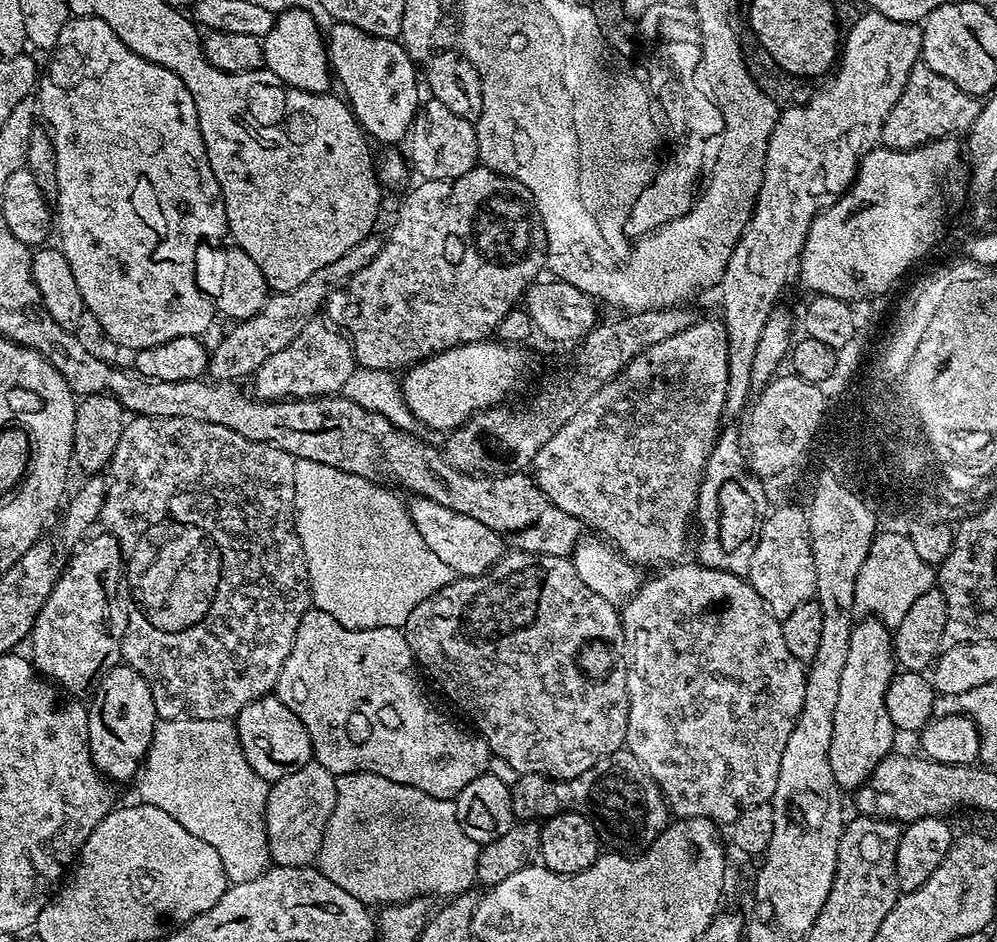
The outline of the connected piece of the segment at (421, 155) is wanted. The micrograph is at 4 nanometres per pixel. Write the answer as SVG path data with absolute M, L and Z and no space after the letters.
M431 98L425 99L420 111L417 112L406 137L407 144L407 159L420 180L462 178L462 174L477 167L480 155L475 123L466 118L458 118L454 110L449 110L447 106L442 106L442 102Z

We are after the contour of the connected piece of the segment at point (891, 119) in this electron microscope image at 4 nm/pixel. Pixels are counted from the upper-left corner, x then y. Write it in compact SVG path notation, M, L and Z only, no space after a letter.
M918 62L910 70L910 78L906 78L902 98L898 98L894 110L886 114L886 122L880 131L880 144L885 148L908 152L932 140L943 140L960 134L956 132L967 133L978 118L981 107L981 97L966 94L966 90L954 86L950 78L936 74L930 70L930 66Z

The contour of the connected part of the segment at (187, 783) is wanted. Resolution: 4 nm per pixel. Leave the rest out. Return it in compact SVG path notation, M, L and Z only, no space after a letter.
M160 720L135 784L136 792L140 795L137 797L143 803L158 806L158 810L170 814L170 818L190 830L190 834L202 838L202 842L218 850L224 879L228 884L250 882L270 867L264 821L270 784L254 774L250 762L246 762L246 754L242 754L240 739L232 720Z

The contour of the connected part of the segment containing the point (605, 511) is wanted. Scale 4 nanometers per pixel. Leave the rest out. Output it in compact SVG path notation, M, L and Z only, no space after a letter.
M697 319L694 326L682 330L682 334L674 334L674 338L666 338L666 342L658 342L658 346L650 346L642 354L630 361L619 374L610 382L606 382L599 388L589 400L550 437L538 450L538 454L532 459L531 471L540 489L558 506L558 510L566 510L566 514L574 514L581 525L597 528L601 537L607 538L618 549L621 556L637 566L644 564L667 565L669 562L676 562L681 559L684 547L689 547L688 524L693 523L696 511L696 499L700 493L700 484L704 481L704 467L706 466L712 446L722 431L720 420L725 419L724 407L726 406L726 386L728 385L728 331L723 319L704 320Z

